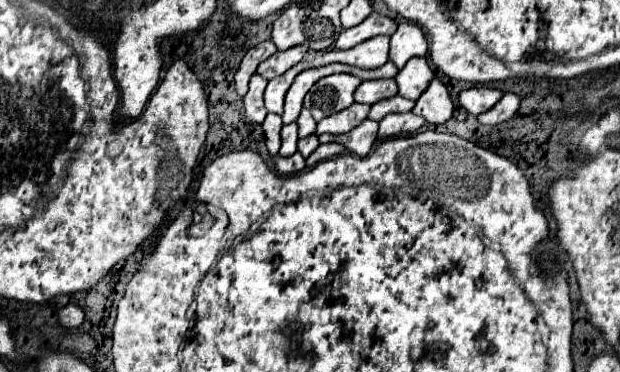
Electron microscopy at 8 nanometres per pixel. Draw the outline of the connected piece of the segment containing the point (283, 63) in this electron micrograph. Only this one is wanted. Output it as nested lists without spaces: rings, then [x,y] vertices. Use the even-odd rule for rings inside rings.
[[[303,45],[291,47],[291,49],[287,49],[287,51],[277,51],[275,55],[271,55],[267,61],[263,61],[263,63],[259,65],[257,73],[263,75],[267,81],[269,81],[269,79],[275,79],[275,77],[283,75],[287,69],[291,69],[293,65],[297,65],[297,63],[303,59],[305,51],[307,51],[307,47],[303,47]]]

